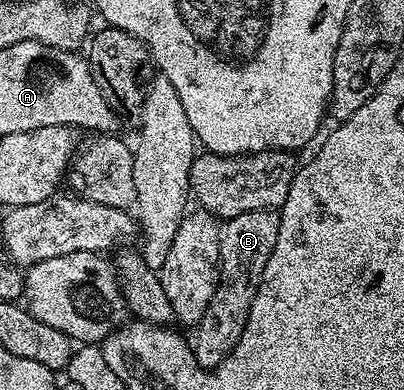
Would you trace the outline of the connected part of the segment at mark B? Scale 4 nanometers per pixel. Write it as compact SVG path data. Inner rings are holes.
M276 210L243 212L243 216L228 219L221 226L221 277L217 280L215 296L203 312L203 320L195 327L197 335L191 338L193 355L200 366L218 366L239 344L243 328L247 328L247 316L251 316L251 304L259 292L263 268L271 260L271 252L279 240L280 213Z

